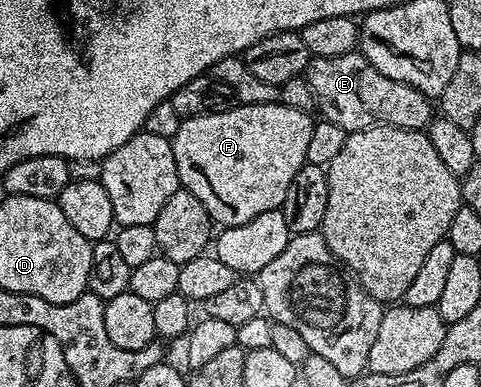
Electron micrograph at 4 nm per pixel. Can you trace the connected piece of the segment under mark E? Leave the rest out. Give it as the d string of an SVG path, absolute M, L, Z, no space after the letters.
M352 52L345 56L312 57L305 77L309 88L313 88L318 113L323 113L320 115L326 121L337 124L342 130L350 132L370 126L396 126L426 131L431 125L432 99L409 84L401 84L401 80L381 76L364 54Z

